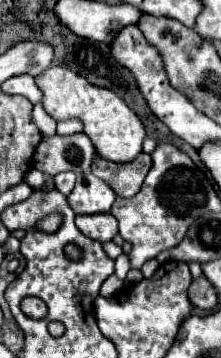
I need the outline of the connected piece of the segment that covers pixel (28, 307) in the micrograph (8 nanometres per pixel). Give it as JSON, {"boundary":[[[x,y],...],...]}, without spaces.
{"boundary":[[[24,298],[22,312],[30,318],[42,318],[46,314],[46,304],[40,298]]]}

